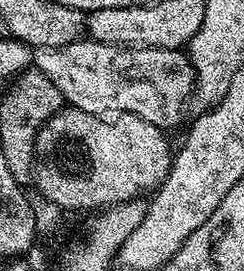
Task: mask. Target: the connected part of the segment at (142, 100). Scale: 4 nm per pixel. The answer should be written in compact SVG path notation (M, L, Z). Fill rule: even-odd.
M90 38L75 40L60 48L37 48L33 52L34 67L39 69L57 90L61 90L64 101L72 108L80 108L98 116L108 114L133 114L153 122L153 126L172 130L183 120L183 111L193 100L195 71L186 51L178 48L128 48L124 45L109 46Z

